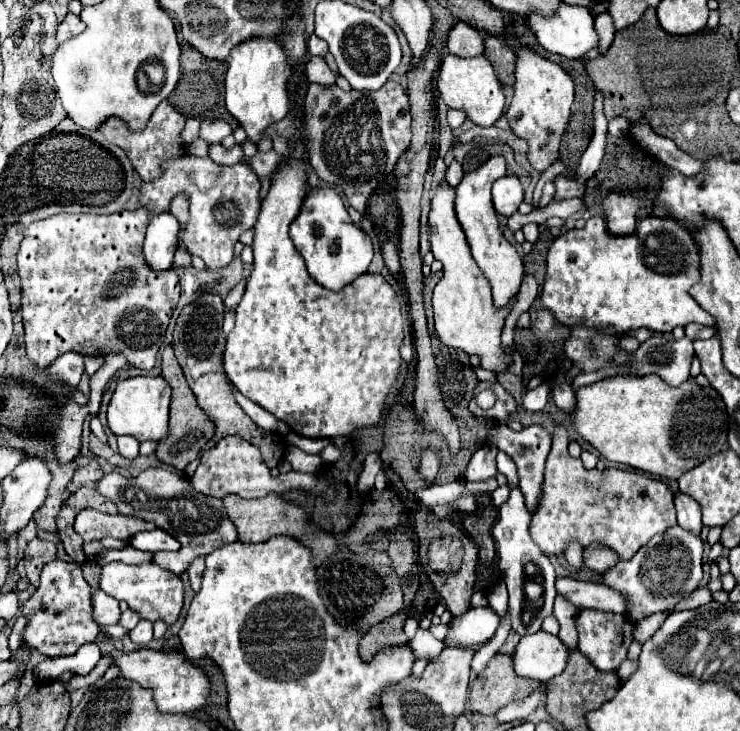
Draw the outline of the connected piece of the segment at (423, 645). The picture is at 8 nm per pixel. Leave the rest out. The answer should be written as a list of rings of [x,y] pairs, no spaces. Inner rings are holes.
[[[419,630],[417,636],[413,640],[409,640],[409,646],[413,648],[415,660],[425,658],[427,662],[435,662],[443,650],[443,642],[433,638],[433,634],[429,630],[425,630],[425,632]]]

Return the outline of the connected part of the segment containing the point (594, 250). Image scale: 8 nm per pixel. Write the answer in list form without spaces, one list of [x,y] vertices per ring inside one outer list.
[[[593,216],[587,220],[585,228],[569,230],[555,238],[547,254],[547,276],[541,294],[543,308],[551,310],[555,318],[573,326],[579,320],[585,320],[587,326],[607,328],[613,326],[617,332],[627,332],[631,328],[647,328],[651,332],[667,334],[677,326],[687,326],[689,322],[701,326],[715,326],[711,314],[707,314],[695,300],[689,296],[689,288],[701,280],[701,248],[693,240],[693,234],[687,226],[673,218],[655,218],[647,216],[639,222],[637,230],[631,236],[613,236],[603,230],[603,216]]]

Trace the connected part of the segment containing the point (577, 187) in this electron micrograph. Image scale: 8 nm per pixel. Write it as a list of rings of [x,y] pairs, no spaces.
[[[559,174],[559,176],[555,176],[555,196],[553,196],[553,202],[583,196],[583,190],[585,190],[585,183],[571,182],[563,174]]]

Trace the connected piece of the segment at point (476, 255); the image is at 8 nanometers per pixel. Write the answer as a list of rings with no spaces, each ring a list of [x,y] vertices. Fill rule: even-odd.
[[[501,156],[489,158],[481,168],[463,174],[461,182],[457,184],[457,200],[455,200],[455,212],[457,212],[459,224],[463,226],[465,236],[469,240],[473,260],[479,264],[479,268],[489,278],[493,296],[513,296],[523,280],[523,262],[521,262],[517,250],[503,238],[503,234],[499,230],[497,212],[491,202],[491,188],[505,174],[507,174],[505,160]]]

